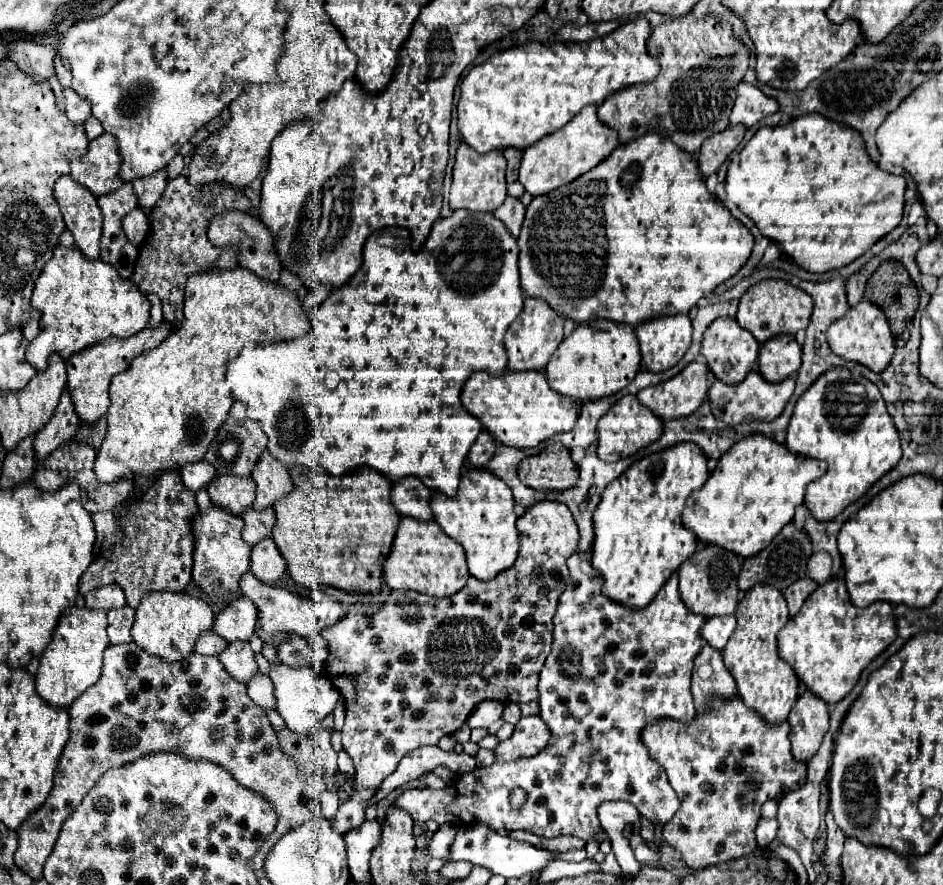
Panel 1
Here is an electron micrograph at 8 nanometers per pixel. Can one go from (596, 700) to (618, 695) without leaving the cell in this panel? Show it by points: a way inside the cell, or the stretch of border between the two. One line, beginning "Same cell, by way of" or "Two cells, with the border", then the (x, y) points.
Same cell, by way of (607, 702)

